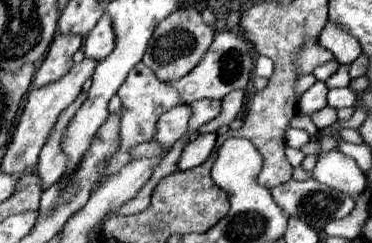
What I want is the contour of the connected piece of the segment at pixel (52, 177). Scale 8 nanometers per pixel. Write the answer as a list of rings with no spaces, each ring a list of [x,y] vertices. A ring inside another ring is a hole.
[[[83,91],[75,99],[75,103],[59,115],[59,119],[57,119],[57,123],[55,123],[55,127],[53,127],[53,131],[51,131],[45,147],[43,147],[43,151],[41,151],[41,159],[39,159],[39,165],[37,165],[37,173],[41,177],[41,185],[43,187],[55,183],[65,173],[65,167],[69,163],[69,157],[61,153],[63,151],[61,149],[61,139],[63,139],[65,129],[67,129],[65,125],[69,125],[69,121],[75,117],[77,109],[83,105],[85,99],[87,99],[87,93]]]

